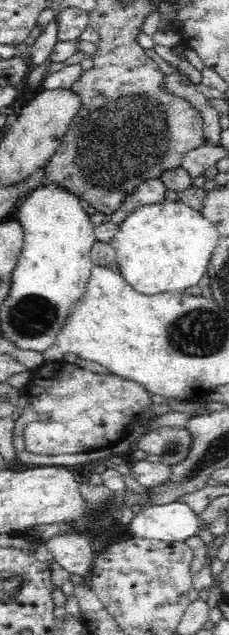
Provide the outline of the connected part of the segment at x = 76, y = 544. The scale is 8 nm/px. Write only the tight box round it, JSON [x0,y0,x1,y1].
[44,531,94,576]

